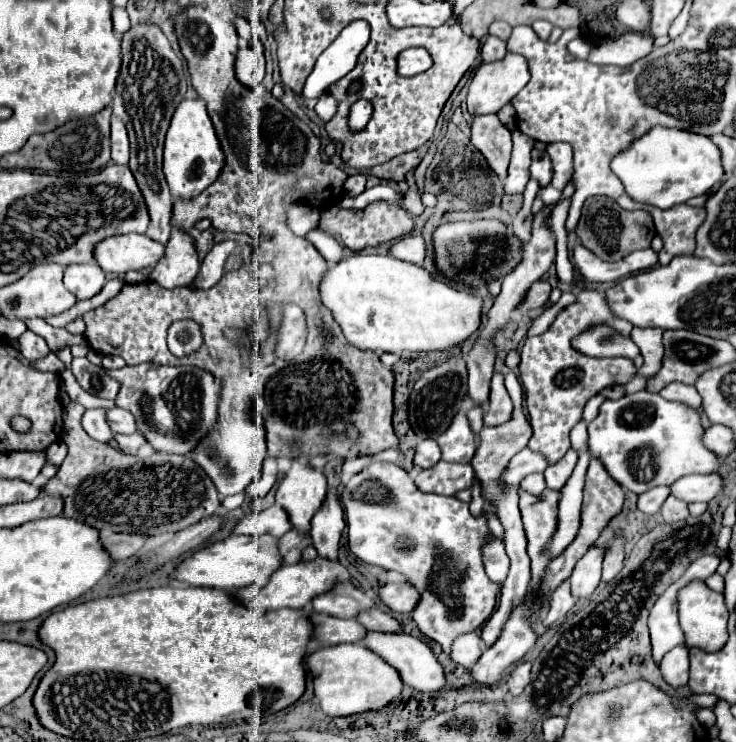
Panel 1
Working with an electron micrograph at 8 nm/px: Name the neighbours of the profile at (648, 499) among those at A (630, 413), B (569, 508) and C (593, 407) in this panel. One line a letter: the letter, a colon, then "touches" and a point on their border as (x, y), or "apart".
A: touches (652, 487)
B: apart
C: apart

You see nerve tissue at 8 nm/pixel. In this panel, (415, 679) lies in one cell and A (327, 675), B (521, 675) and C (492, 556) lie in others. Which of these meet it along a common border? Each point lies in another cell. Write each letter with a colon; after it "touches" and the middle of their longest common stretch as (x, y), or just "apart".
A: touches (386, 662)
B: apart
C: apart

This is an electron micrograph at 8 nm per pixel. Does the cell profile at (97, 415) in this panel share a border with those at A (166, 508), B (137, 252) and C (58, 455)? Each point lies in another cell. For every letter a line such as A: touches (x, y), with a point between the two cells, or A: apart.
A: touches (88, 433)
B: apart
C: apart

